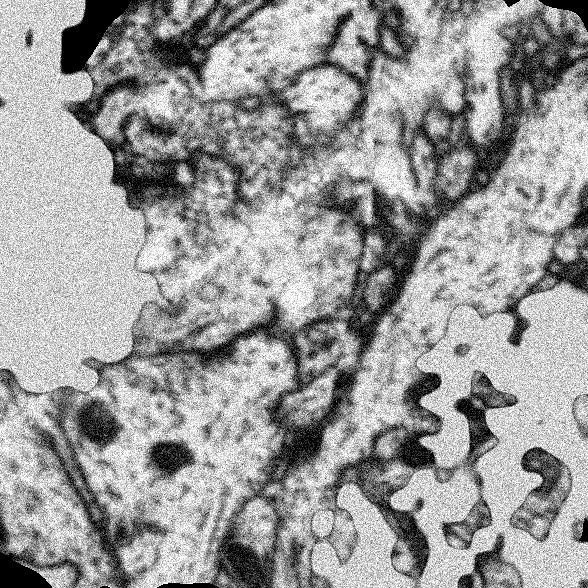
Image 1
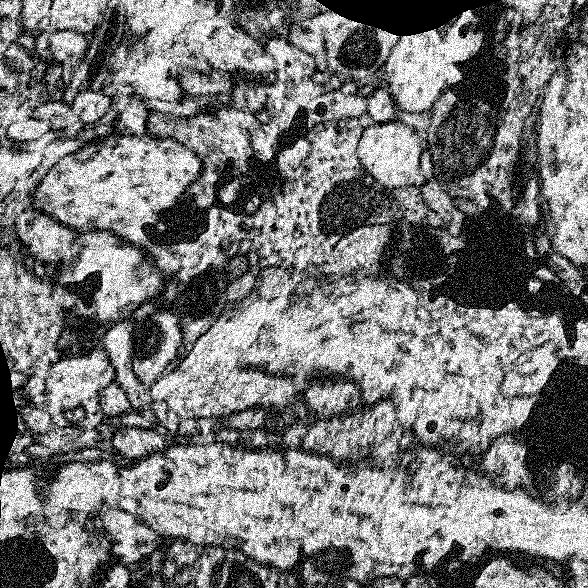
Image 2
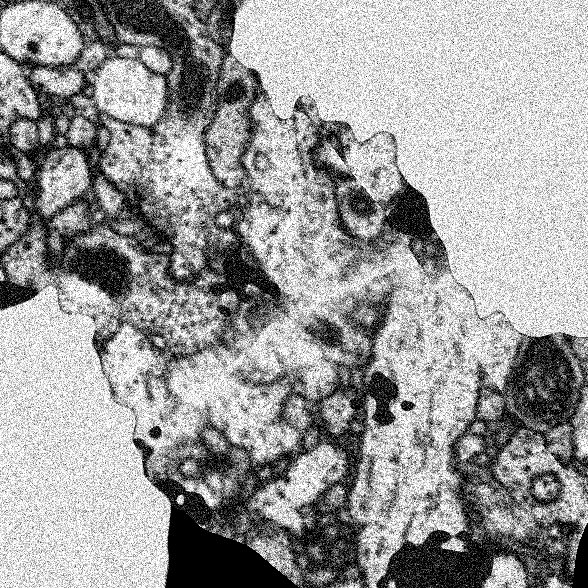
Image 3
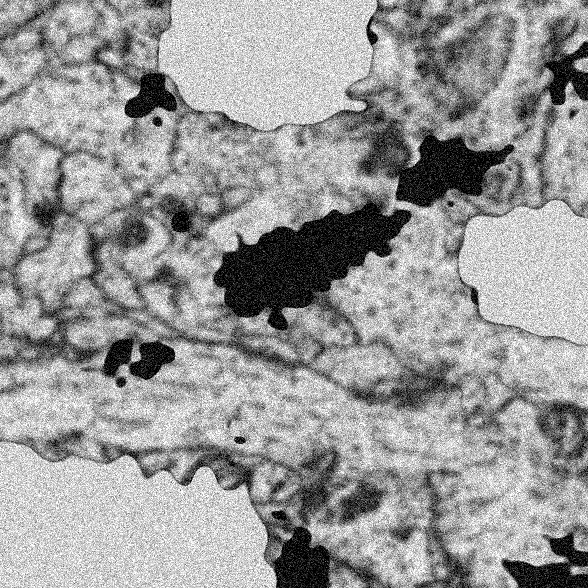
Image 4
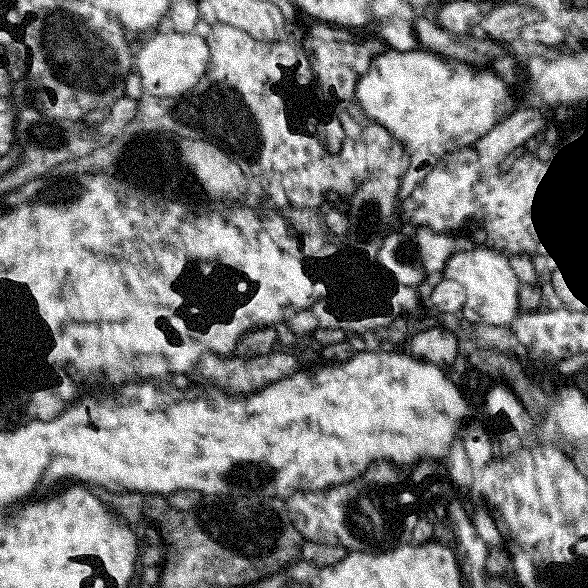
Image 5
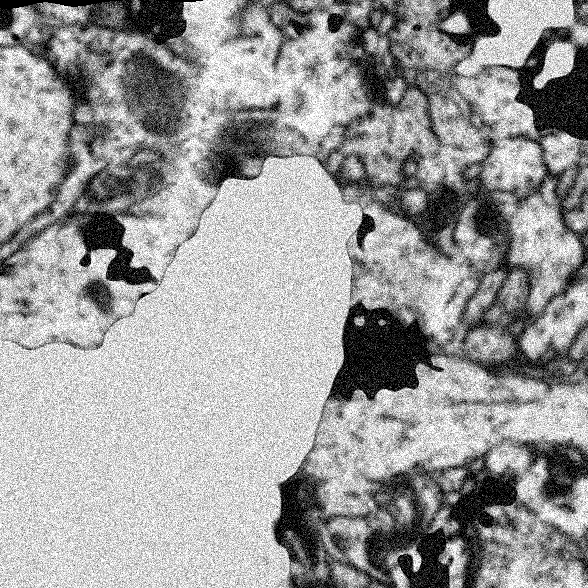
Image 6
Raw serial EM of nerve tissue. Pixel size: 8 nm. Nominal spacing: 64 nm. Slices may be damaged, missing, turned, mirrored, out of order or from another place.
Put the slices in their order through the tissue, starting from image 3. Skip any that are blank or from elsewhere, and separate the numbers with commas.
3, 1, 6, 4, 2, 5

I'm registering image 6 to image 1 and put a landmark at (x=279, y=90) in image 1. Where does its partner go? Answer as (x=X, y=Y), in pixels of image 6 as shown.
(x=495, y=133)

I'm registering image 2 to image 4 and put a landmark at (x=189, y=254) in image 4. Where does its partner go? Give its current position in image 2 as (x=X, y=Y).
(x=189, y=363)

